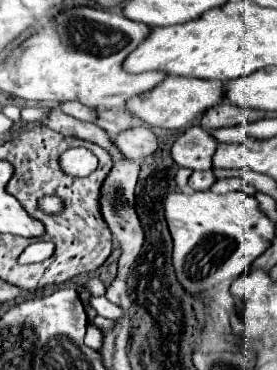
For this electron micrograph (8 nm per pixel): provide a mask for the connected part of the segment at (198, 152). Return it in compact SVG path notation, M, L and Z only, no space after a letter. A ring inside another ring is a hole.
M199 125L189 127L175 143L173 143L173 159L181 167L189 167L193 171L211 169L211 157L217 149L215 139L203 131Z

